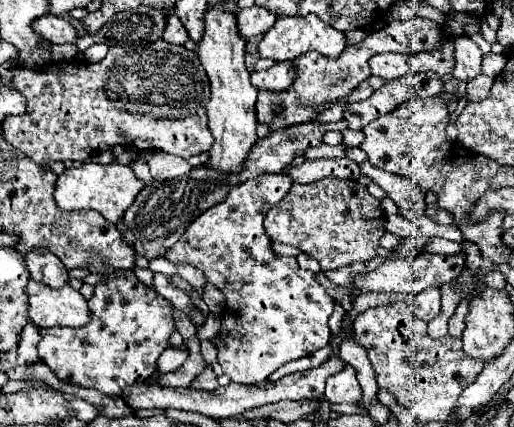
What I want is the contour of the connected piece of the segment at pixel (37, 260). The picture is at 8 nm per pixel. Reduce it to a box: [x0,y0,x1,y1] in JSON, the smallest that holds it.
[25,248,69,288]

